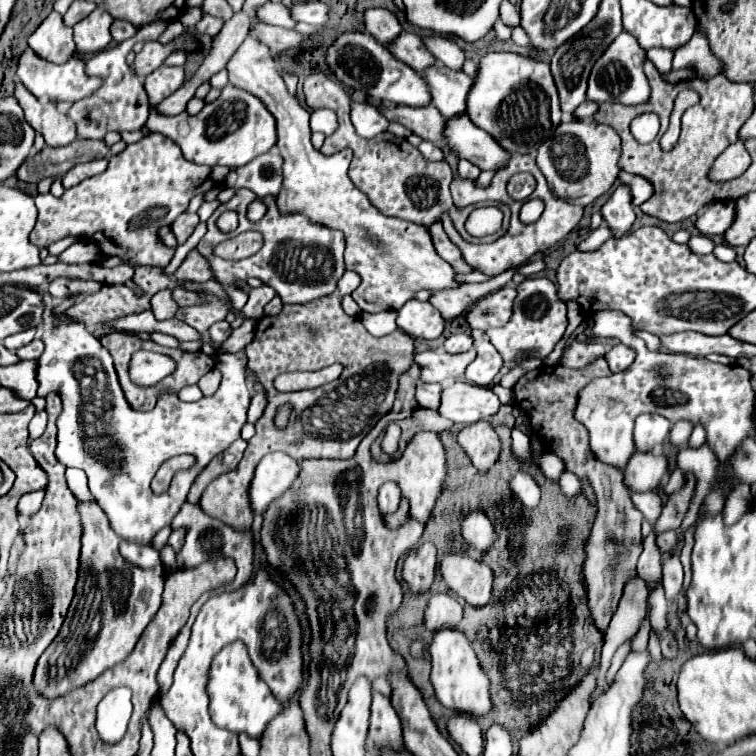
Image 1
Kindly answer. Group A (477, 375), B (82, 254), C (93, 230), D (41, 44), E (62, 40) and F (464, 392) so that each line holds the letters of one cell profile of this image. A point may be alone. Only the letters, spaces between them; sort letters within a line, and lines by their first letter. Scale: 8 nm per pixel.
A
B
C
D E
F

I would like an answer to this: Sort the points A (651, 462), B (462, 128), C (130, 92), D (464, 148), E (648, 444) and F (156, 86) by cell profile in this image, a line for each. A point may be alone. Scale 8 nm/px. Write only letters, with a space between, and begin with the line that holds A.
A
B D
C
E
F

